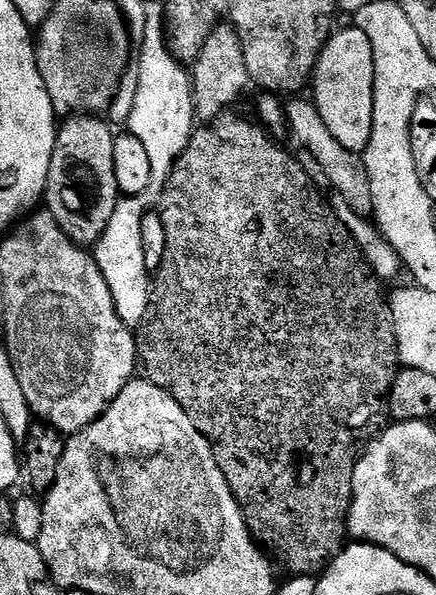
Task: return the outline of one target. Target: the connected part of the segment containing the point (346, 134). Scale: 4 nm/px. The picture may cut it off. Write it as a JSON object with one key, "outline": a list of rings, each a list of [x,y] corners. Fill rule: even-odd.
{"outline":[[[348,25],[344,31],[336,30],[327,40],[315,67],[314,87],[313,102],[321,121],[325,121],[325,129],[329,129],[345,149],[356,153],[366,151],[373,133],[375,70],[373,45],[359,27]]]}

